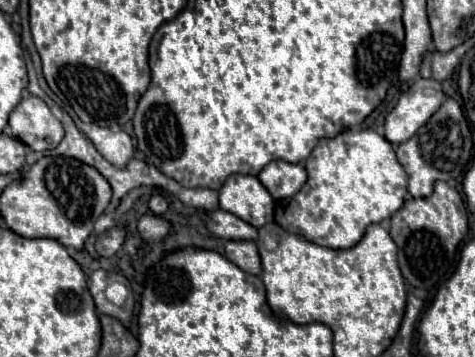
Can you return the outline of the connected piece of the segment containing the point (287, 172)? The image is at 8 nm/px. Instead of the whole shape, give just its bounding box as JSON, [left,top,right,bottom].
[258,160,306,198]

